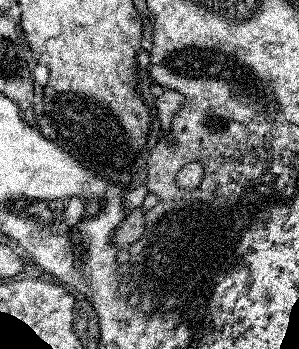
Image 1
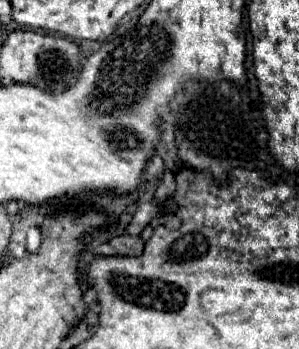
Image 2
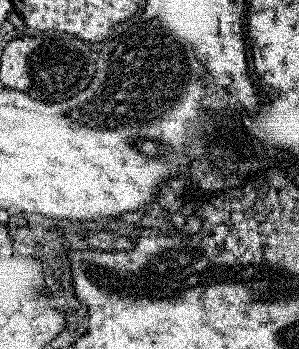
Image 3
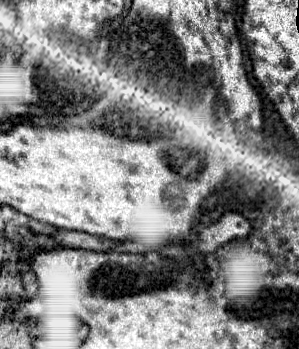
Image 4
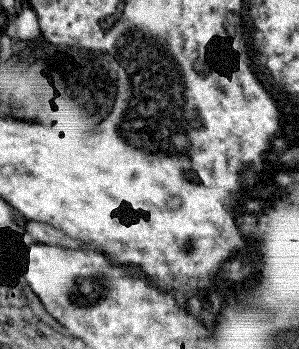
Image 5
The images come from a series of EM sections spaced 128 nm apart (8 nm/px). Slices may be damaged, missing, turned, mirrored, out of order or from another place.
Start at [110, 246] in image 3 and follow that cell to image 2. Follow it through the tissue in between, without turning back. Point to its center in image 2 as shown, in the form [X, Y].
[129, 246]

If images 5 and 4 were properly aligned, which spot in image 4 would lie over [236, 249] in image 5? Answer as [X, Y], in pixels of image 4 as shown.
[236, 244]

